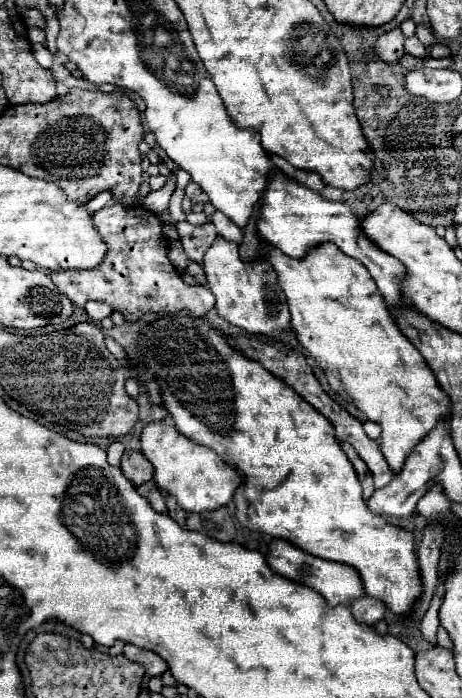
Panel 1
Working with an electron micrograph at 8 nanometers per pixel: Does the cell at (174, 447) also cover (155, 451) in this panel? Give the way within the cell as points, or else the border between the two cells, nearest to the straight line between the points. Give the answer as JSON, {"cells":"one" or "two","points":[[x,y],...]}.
{"cells":"one","points":[[165,452]]}

